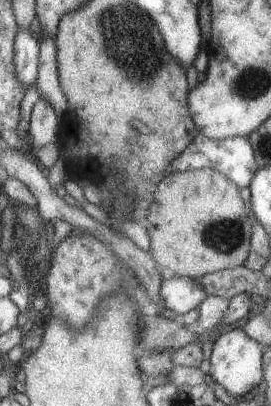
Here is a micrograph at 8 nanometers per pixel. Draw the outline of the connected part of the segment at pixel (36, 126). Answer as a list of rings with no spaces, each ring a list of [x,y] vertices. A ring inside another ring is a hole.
[[[39,97],[31,111],[29,133],[32,136],[33,152],[42,147],[53,146],[58,141],[60,120],[56,107],[46,99]]]

